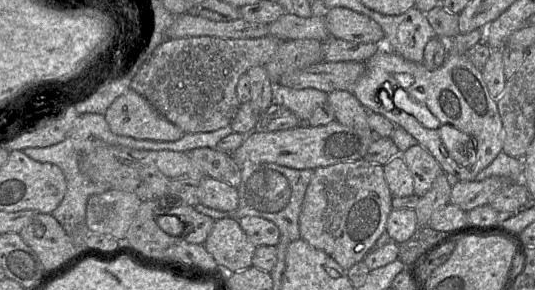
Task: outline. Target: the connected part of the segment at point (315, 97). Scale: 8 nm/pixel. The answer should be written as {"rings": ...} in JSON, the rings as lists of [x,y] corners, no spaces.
{"rings":[[[273,84],[273,102],[289,109],[301,123],[306,123],[313,111],[327,100],[328,93],[314,88],[292,89]]]}

